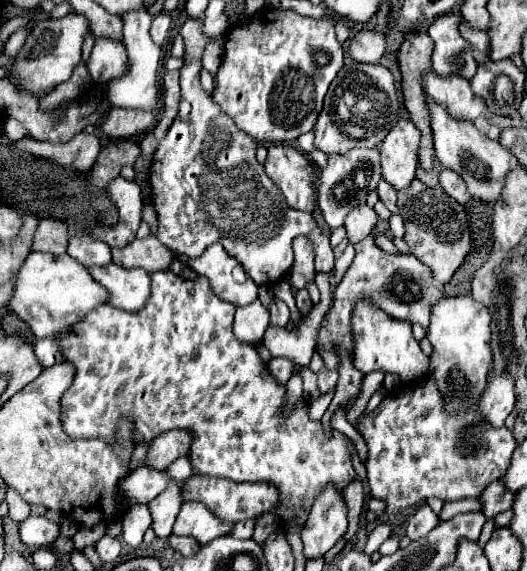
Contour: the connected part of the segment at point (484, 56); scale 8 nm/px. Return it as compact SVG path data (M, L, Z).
M463 20L459 22L459 32L461 36L471 44L471 50L473 50L473 56L477 62L489 62L489 52L487 52L487 34L483 30L477 30L477 28L471 28L467 26Z

